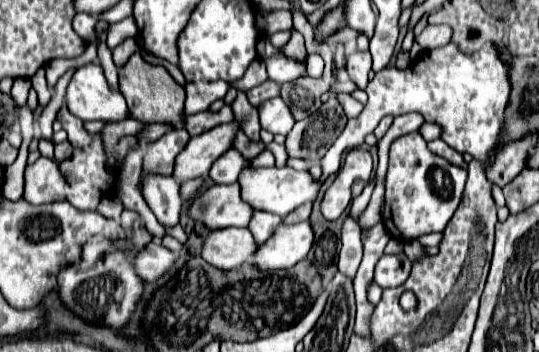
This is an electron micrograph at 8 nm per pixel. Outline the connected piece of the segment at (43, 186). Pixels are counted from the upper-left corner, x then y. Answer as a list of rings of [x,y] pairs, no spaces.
[[[37,159],[25,169],[23,199],[31,205],[47,205],[67,199],[67,181],[51,159]]]

